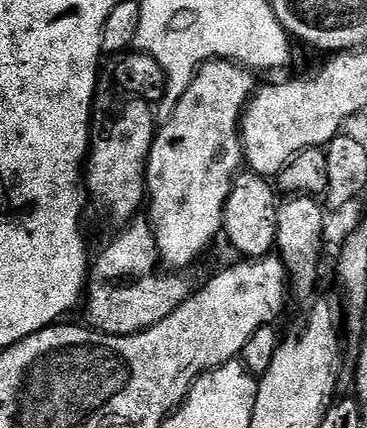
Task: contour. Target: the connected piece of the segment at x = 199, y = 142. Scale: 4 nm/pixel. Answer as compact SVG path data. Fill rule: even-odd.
M235 61L205 62L187 91L172 106L165 126L156 130L145 168L147 213L157 234L162 266L185 271L222 232L223 211L234 179L243 169L241 118L255 92L254 74Z

